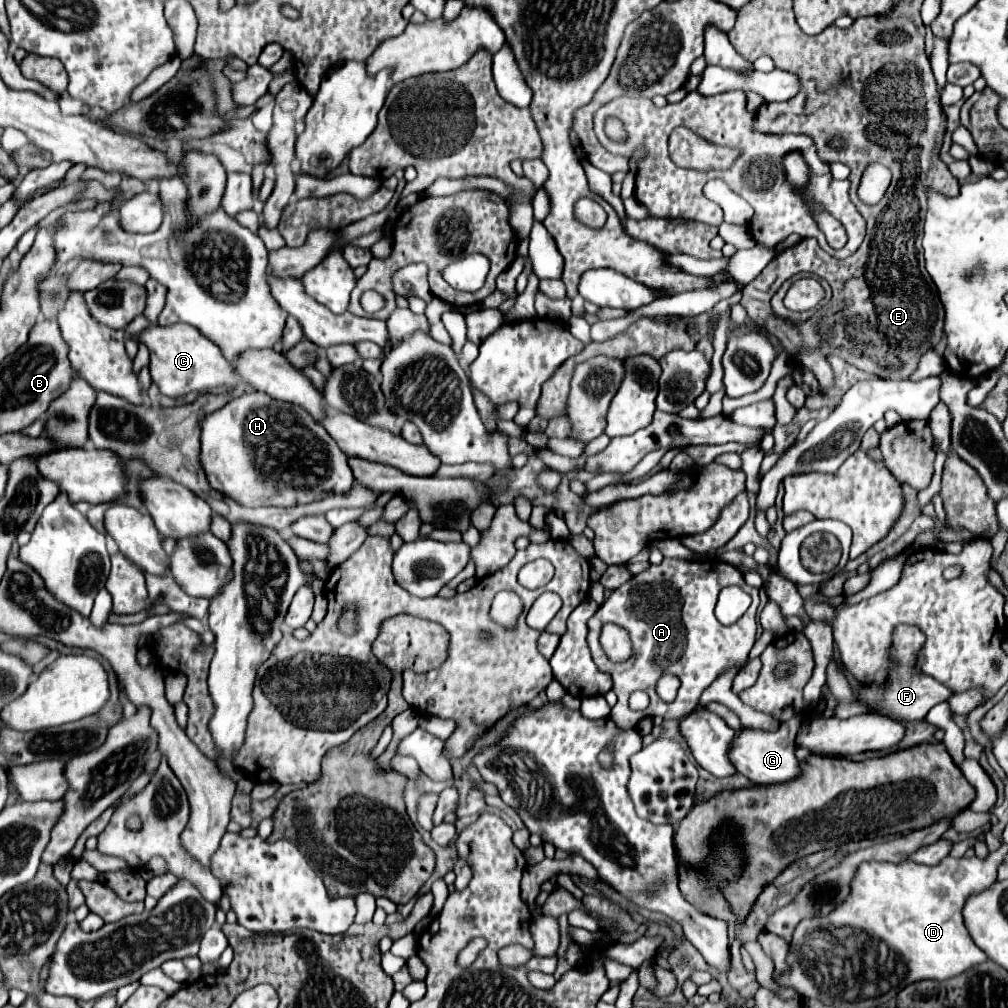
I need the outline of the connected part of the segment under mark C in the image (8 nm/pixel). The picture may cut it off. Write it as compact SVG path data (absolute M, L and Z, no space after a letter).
M187 324L175 326L151 326L133 338L137 344L149 348L149 372L153 382L159 386L161 394L177 398L187 392L209 392L213 388L235 388L241 378L235 374L231 362L223 358L221 350L199 330Z

